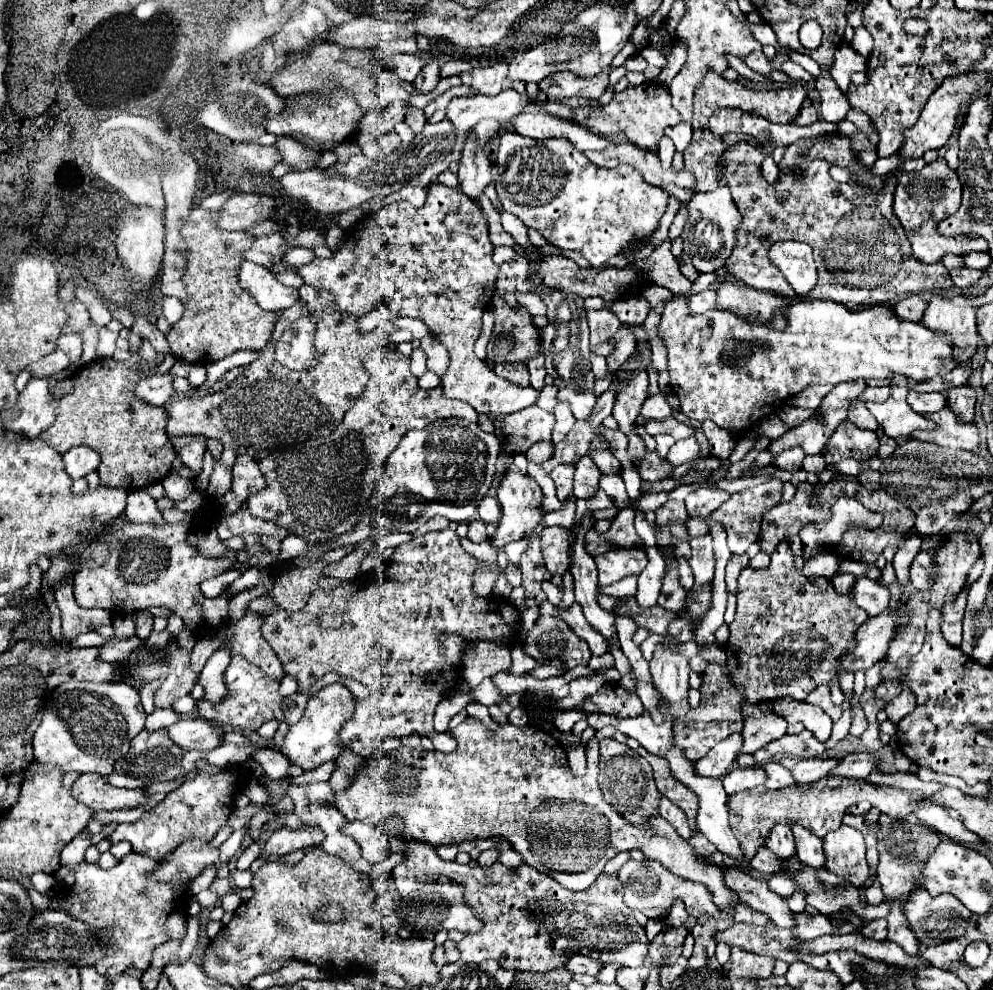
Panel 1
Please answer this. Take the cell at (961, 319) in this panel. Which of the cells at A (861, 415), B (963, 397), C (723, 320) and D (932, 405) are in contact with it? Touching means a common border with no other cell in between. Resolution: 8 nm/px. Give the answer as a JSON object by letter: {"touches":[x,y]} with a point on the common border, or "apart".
{"A":"apart","B":"apart","C":{"touches":[949,337]},"D":"apart"}

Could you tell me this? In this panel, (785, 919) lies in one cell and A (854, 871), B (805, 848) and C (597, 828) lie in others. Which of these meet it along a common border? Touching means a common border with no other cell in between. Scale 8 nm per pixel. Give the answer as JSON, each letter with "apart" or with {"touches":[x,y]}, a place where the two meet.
{"A":"apart","B":"apart","C":{"touches":[727,885]}}

